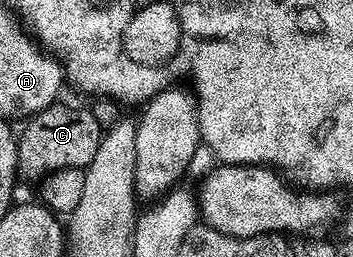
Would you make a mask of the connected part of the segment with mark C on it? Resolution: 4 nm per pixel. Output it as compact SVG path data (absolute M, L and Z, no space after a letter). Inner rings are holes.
M55 103L44 111L35 113L25 122L26 125L17 134L18 138L18 171L24 178L47 177L52 171L60 171L68 167L85 169L96 159L96 147L100 147L100 139L104 127L90 113L89 108L77 109L74 105Z

